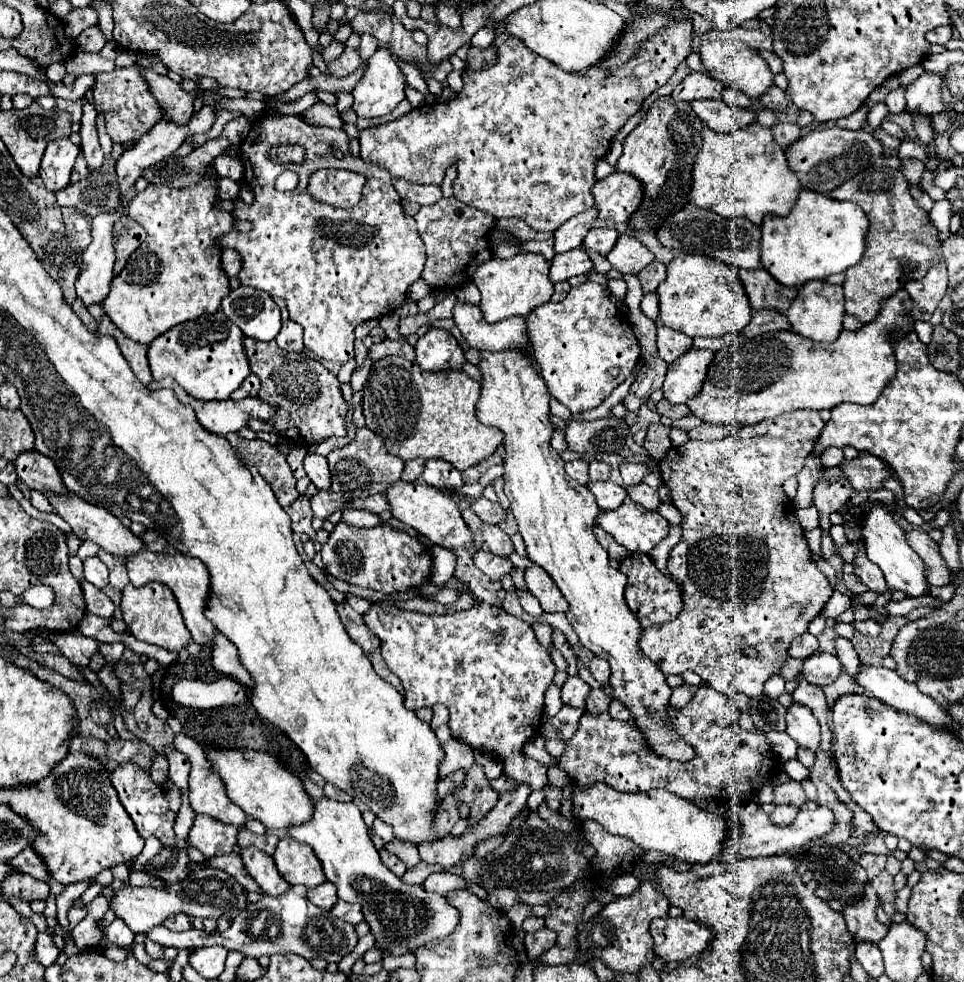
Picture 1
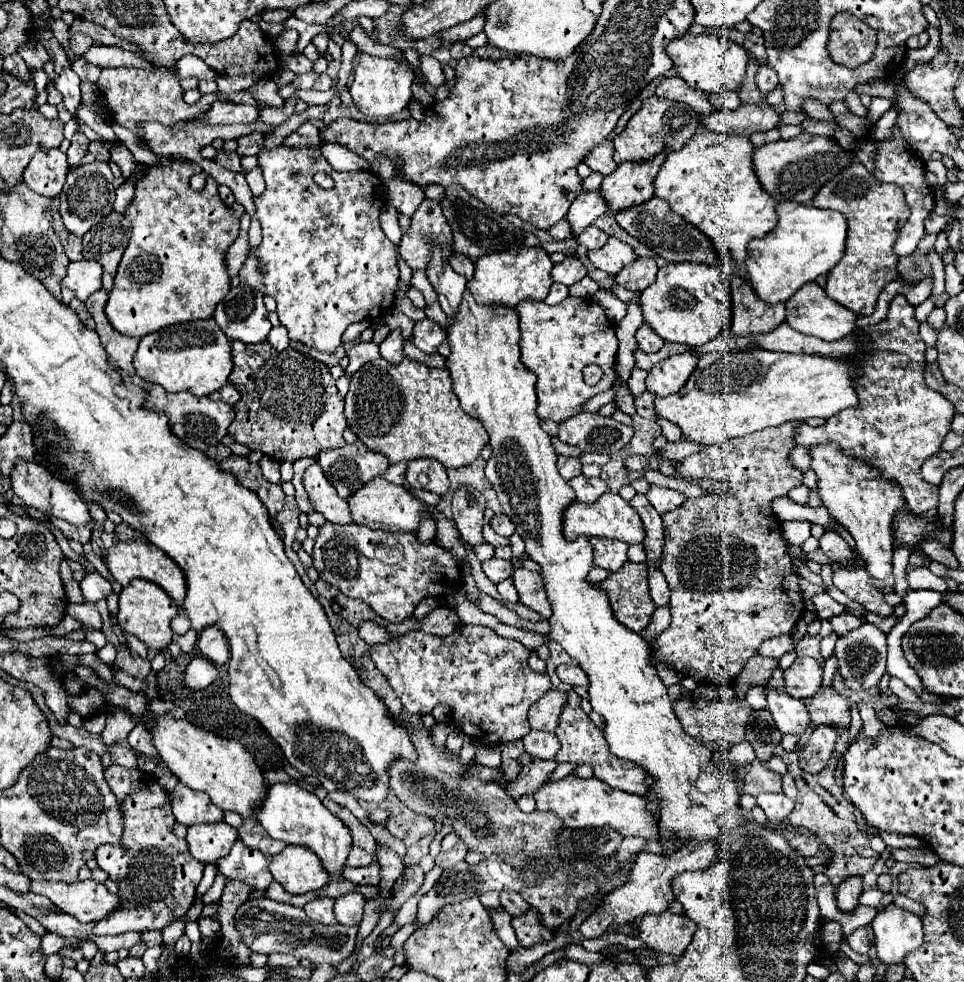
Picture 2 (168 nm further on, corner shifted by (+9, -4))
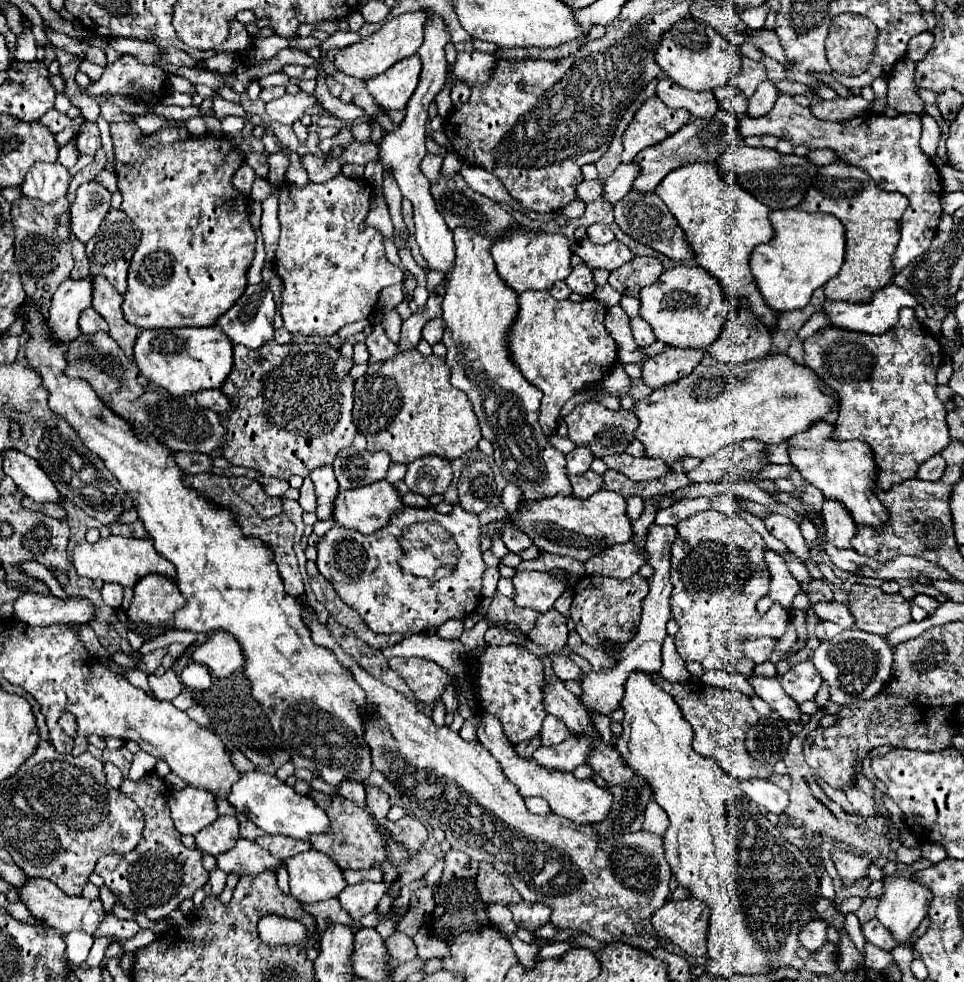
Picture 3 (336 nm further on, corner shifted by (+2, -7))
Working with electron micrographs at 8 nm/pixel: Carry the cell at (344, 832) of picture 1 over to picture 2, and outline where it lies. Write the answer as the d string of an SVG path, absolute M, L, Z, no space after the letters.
M274 783L268 787L266 801L258 811L258 821L272 839L284 841L286 845L308 847L320 857L330 877L342 877L348 851L352 849L352 831L340 817L330 813L314 793L304 791L296 783Z

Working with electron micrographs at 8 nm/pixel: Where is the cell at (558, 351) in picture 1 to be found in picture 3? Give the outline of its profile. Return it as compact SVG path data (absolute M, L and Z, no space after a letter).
M529 290L527 294L519 294L519 312L507 336L509 338L507 348L511 352L511 360L521 370L521 374L527 378L527 382L531 382L543 392L539 424L545 436L551 436L555 432L557 418L559 418L563 404L577 390L583 390L589 384L599 382L609 372L609 368L613 368L617 362L617 344L603 326L605 314L607 314L607 306L595 298L589 298L583 302L571 302L571 300L555 300L551 298L549 292Z

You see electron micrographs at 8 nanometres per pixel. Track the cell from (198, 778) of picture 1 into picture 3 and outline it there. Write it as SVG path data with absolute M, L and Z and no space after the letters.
M187 786L169 796L169 810L179 834L197 834L217 820L215 796L203 788Z

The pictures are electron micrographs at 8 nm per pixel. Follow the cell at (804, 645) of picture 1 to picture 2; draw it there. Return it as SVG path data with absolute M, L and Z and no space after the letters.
M778 635L778 637L768 639L766 643L762 643L760 649L758 649L758 653L764 655L764 657L776 657L776 659L780 659L782 655L786 655L786 653L790 653L794 649L796 649L796 645L794 645L792 635Z

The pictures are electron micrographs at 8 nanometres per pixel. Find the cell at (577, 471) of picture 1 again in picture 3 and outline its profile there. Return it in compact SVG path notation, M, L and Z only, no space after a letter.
M575 448L573 452L569 452L567 454L567 474L569 476L573 476L573 474L583 474L583 472L587 472L589 470L589 466L591 466L591 462L593 462L593 454L591 454L591 450L587 450L587 448Z

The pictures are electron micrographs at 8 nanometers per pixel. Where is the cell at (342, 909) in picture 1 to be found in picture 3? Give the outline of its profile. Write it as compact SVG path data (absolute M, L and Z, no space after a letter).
M361 882L355 886L347 886L339 894L341 906L353 916L353 920L359 920L361 916L369 914L377 908L377 902L387 892L387 884L375 884L375 882Z

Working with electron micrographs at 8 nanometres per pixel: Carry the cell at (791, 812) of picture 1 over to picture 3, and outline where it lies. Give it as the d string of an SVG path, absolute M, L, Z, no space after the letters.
M737 780L739 782L739 788L759 806L765 806L769 812L773 814L781 814L787 804L789 804L789 798L787 794L775 786L773 782L769 780Z

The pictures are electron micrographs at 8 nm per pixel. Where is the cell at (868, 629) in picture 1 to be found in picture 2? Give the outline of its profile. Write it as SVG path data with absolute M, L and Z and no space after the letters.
M842 613L842 615L838 615L838 617L832 617L830 623L832 623L832 629L834 629L838 635L844 635L844 633L860 627L860 625L862 625L862 619L856 617L856 615L852 615L852 613Z

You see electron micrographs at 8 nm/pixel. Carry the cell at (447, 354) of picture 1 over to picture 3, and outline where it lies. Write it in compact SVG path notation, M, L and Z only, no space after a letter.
M435 318L435 320L429 320L423 328L423 340L427 340L431 346L441 342L443 338L443 332L445 332L445 322L443 318Z

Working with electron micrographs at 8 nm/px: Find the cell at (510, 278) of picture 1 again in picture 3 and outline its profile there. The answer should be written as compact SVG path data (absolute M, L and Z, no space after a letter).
M517 226L491 246L491 256L499 276L517 294L525 290L549 290L557 280L565 280L571 274L571 248L567 236L561 232L551 234Z

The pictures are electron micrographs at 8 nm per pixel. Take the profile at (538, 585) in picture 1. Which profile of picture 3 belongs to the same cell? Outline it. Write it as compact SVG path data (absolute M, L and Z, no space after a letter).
M517 572L513 586L515 606L533 608L537 612L551 610L555 600L567 590L567 582L549 572Z

